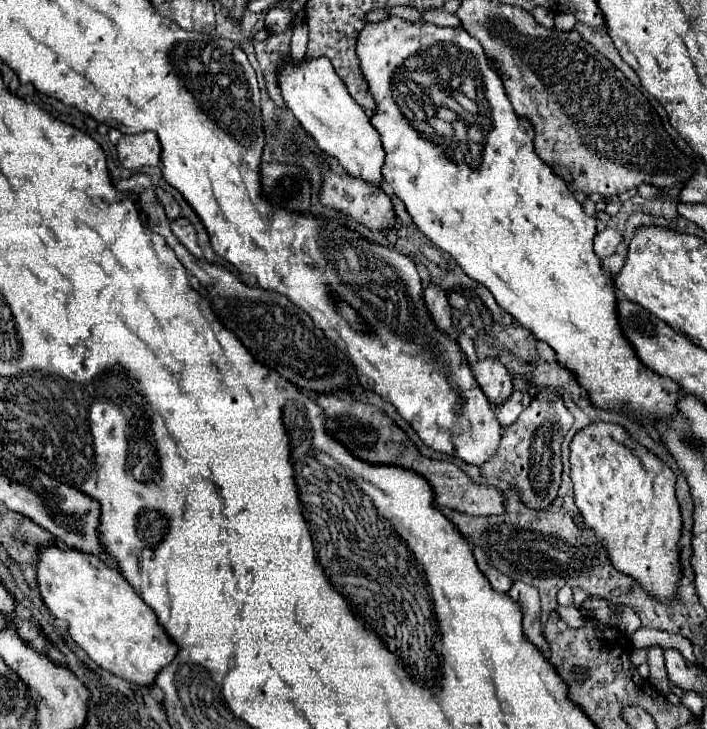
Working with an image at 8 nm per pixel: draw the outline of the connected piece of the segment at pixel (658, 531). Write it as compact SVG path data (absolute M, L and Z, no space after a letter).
M590 423L578 431L570 443L570 465L572 465L572 483L574 483L574 501L584 515L586 525L596 531L596 537L608 547L610 559L618 571L640 579L654 597L666 601L676 591L676 581L680 575L678 563L678 539L682 529L680 507L676 501L676 475L674 471L658 459L652 451L640 445L630 433L616 423Z

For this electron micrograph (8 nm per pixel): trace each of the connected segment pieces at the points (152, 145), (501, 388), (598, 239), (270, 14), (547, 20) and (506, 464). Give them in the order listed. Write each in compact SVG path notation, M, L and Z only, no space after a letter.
M154 131L138 135L122 135L118 141L118 161L126 169L160 165L160 153L162 147Z
M498 359L478 361L476 365L470 365L470 367L472 367L472 373L474 373L478 385L482 387L484 395L492 403L504 401L514 391L508 369Z
M604 229L594 237L594 253L604 259L616 251L616 245L622 241L620 231L616 229Z
M270 7L268 11L266 11L266 19L264 19L264 23L266 23L266 29L270 31L270 33L280 33L280 31L284 31L288 25L290 25L290 21L292 21L292 15L290 13L286 13L282 7Z
M544 7L534 9L532 15L534 15L534 19L536 19L540 25L544 25L544 27L552 27L552 23L554 23L554 13L552 13L552 11L546 11Z
M542 387L538 395L530 401L528 409L512 423L504 427L502 441L492 459L488 459L480 471L482 475L502 477L514 487L520 489L520 497L528 507L548 507L560 489L562 461L560 461L560 445L572 427L574 417L566 407L564 399L552 387Z

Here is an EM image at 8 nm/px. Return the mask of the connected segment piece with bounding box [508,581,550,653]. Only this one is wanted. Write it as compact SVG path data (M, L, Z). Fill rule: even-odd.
M514 581L512 589L508 591L512 599L516 599L522 605L524 611L524 633L528 635L528 639L544 653L550 651L550 645L546 643L546 637L542 635L542 625L540 625L540 595L538 591L534 591L534 587L522 583L522 581Z

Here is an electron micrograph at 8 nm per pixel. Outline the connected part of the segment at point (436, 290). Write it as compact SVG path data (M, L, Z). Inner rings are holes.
M430 285L424 291L424 301L426 301L426 309L428 309L434 325L446 333L452 327L452 309L448 305L444 289L438 285Z

